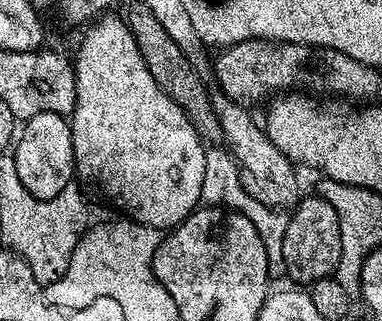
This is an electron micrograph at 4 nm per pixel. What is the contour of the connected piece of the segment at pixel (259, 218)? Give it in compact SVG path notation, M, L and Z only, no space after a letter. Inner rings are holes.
M211 146L206 149L201 201L207 206L222 207L242 213L255 226L255 230L259 232L259 236L263 240L269 262L270 279L277 280L277 278L282 279L285 276L283 235L286 234L288 215L284 211L269 208L265 203L259 202L257 198L252 198L251 194L247 193L240 179L237 179L236 161L224 147Z

